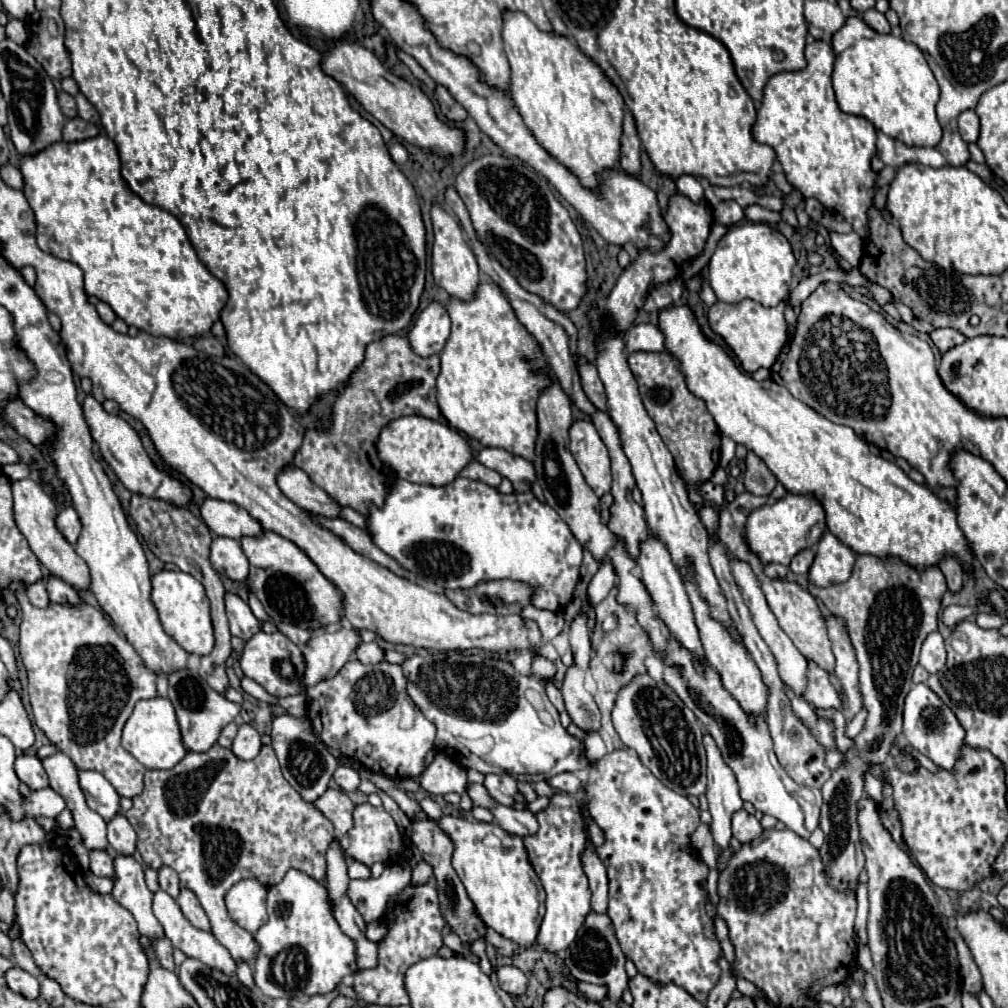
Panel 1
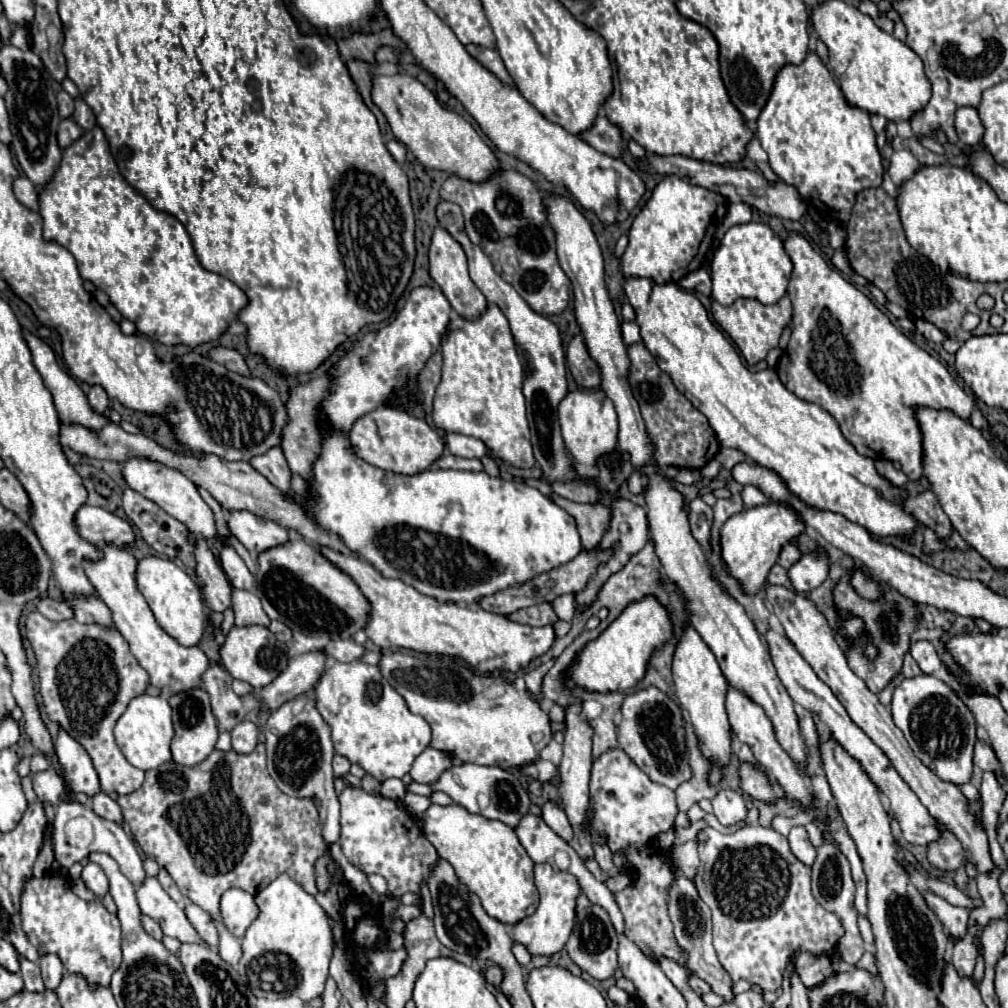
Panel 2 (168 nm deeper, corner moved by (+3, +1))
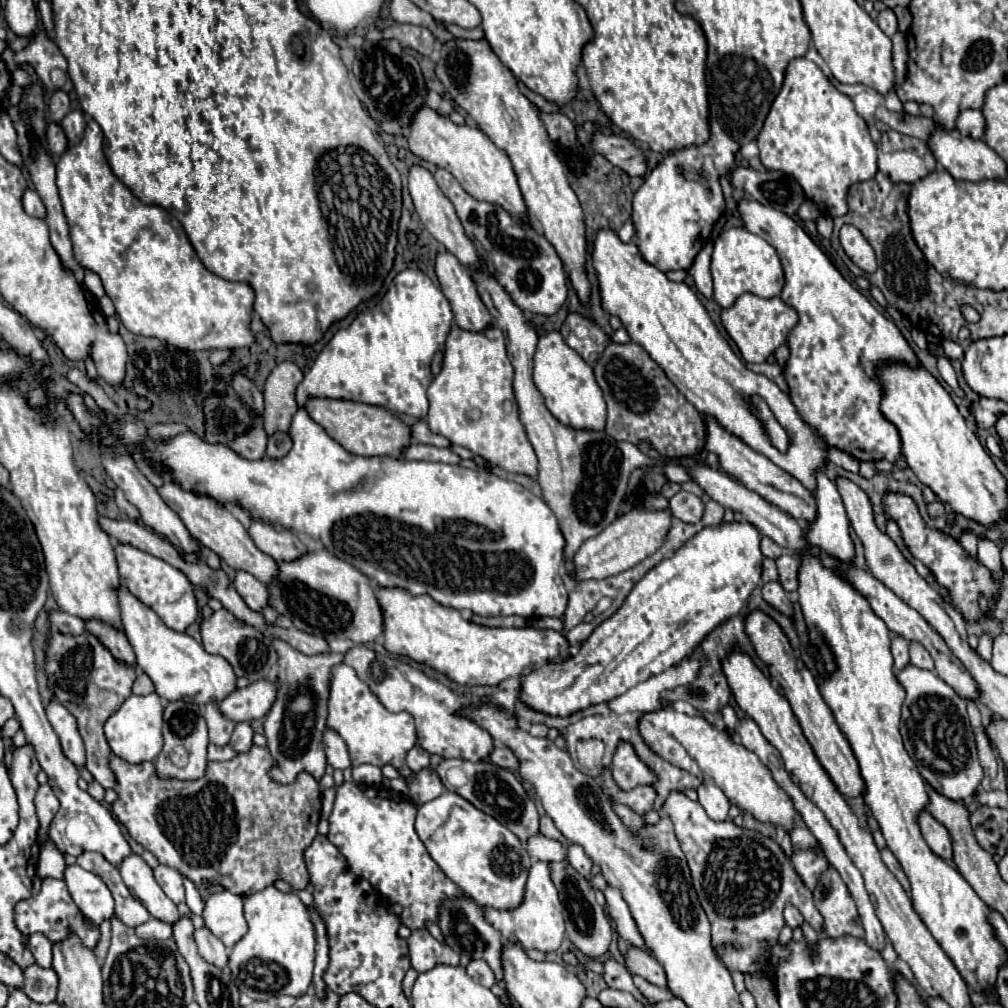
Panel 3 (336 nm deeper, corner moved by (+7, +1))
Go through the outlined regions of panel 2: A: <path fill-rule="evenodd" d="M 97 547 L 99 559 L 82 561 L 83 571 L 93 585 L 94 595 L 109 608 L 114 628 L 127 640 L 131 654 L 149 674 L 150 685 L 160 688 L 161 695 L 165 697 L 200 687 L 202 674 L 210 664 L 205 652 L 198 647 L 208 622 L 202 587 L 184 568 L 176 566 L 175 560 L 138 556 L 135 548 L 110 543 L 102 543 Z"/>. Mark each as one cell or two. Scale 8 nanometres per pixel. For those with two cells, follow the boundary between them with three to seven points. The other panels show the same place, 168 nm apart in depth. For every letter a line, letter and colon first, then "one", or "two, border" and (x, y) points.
A: two, border (139, 556), (135, 570), (136, 585), (156, 621), (182, 645), (197, 646)

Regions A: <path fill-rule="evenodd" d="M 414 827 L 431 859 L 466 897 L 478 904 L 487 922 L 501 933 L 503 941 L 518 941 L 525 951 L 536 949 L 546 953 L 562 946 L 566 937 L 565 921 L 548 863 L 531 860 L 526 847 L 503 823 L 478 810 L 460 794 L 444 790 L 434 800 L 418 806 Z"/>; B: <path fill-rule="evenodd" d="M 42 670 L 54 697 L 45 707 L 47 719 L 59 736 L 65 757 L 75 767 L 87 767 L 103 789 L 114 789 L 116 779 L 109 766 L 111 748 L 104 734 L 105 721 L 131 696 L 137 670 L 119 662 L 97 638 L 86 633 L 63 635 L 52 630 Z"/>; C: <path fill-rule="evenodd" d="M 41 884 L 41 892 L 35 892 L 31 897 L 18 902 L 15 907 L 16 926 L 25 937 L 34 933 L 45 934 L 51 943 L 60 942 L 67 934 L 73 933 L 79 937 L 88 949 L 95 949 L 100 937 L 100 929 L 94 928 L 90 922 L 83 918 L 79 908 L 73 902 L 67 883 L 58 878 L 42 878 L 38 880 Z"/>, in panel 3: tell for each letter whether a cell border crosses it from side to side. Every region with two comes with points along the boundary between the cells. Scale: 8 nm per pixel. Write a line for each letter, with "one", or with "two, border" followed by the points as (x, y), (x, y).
A: two, border (533, 860), (527, 872), (522, 900), (515, 907), (480, 907)
B: two, border (53, 697), (75, 719), (78, 734), (82, 739), (84, 747), (84, 764)
C: one

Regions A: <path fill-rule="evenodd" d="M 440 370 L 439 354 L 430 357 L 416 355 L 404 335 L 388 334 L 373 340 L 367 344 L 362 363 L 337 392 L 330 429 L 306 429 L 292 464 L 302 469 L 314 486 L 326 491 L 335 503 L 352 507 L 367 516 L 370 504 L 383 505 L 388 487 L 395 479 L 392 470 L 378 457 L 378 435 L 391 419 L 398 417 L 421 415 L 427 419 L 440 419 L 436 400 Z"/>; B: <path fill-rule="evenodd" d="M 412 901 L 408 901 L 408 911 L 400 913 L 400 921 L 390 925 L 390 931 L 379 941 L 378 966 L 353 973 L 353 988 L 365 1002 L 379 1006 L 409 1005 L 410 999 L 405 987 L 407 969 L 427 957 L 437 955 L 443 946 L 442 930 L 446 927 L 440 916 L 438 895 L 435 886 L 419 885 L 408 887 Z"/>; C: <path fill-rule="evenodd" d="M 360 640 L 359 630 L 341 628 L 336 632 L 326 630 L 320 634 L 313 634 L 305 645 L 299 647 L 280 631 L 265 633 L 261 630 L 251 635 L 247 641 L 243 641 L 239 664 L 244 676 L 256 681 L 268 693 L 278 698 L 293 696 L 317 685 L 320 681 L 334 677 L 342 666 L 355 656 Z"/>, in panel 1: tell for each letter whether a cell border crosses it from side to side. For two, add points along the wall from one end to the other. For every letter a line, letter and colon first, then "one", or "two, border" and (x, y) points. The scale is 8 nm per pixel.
A: one
B: one
C: two, border (300, 647), (304, 666), (301, 677), (301, 687), (303, 690)

